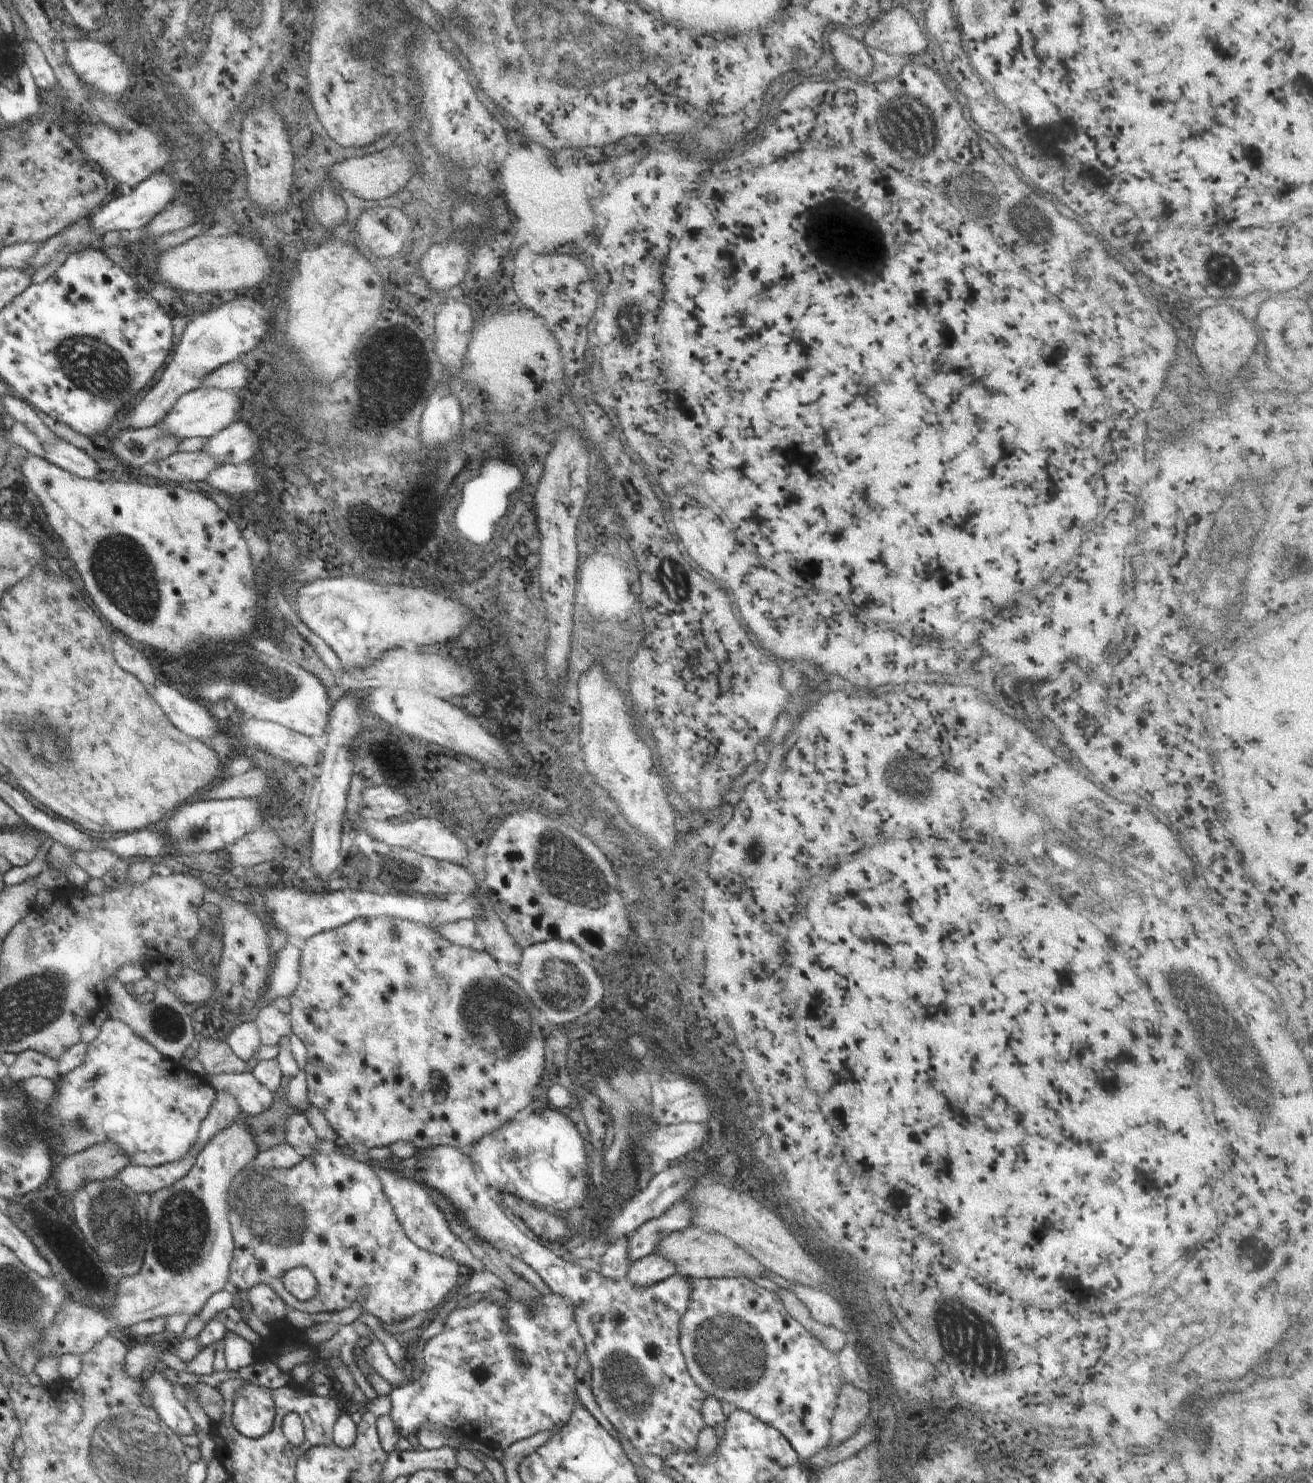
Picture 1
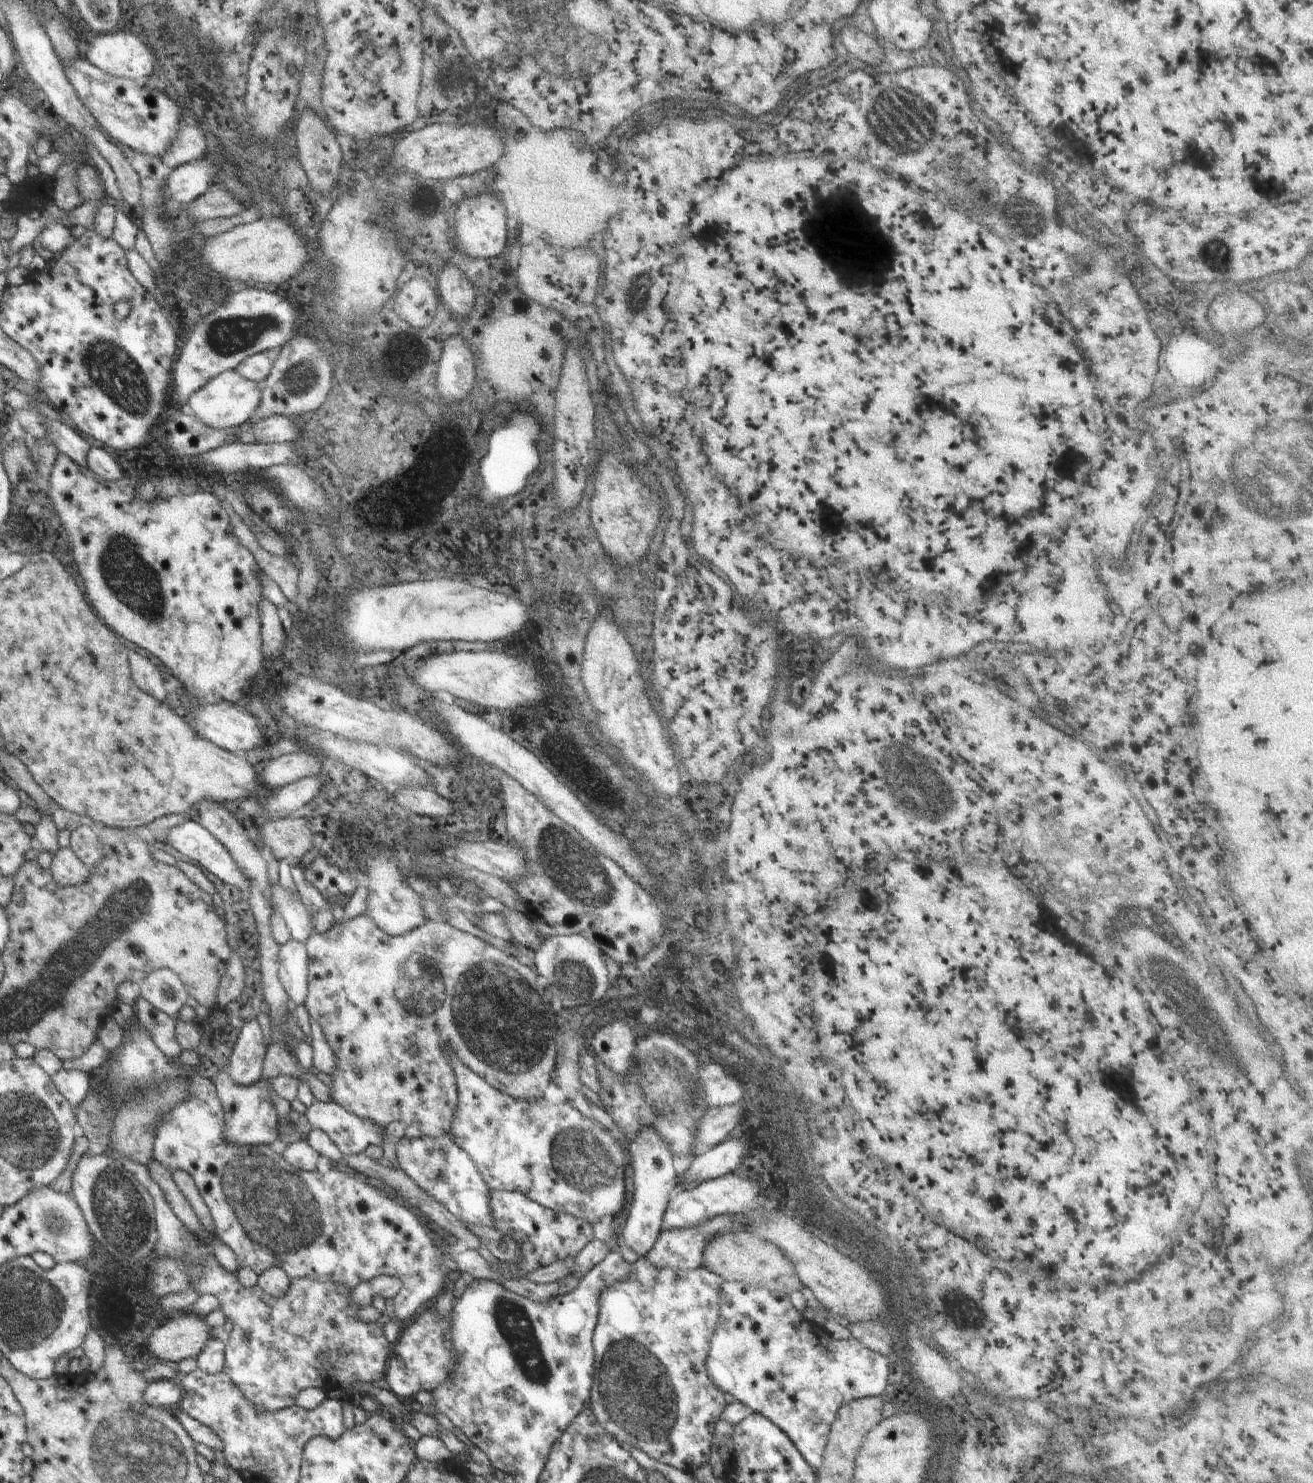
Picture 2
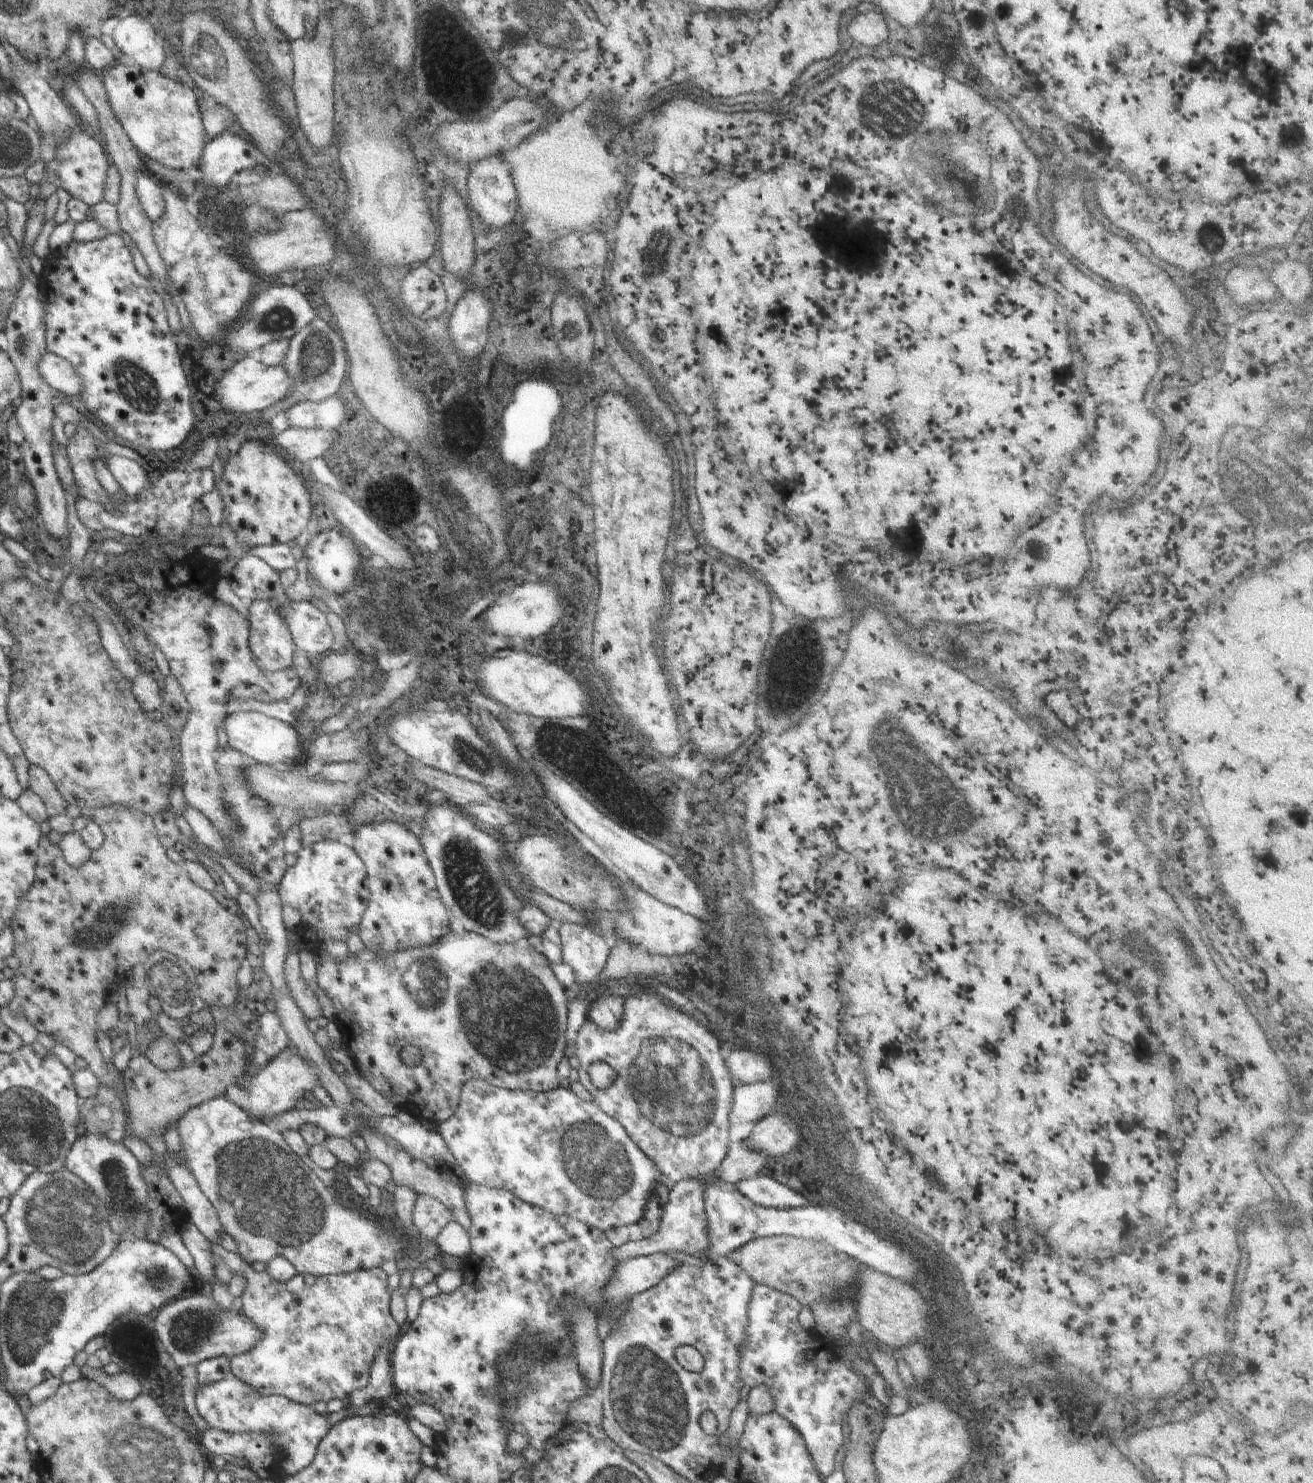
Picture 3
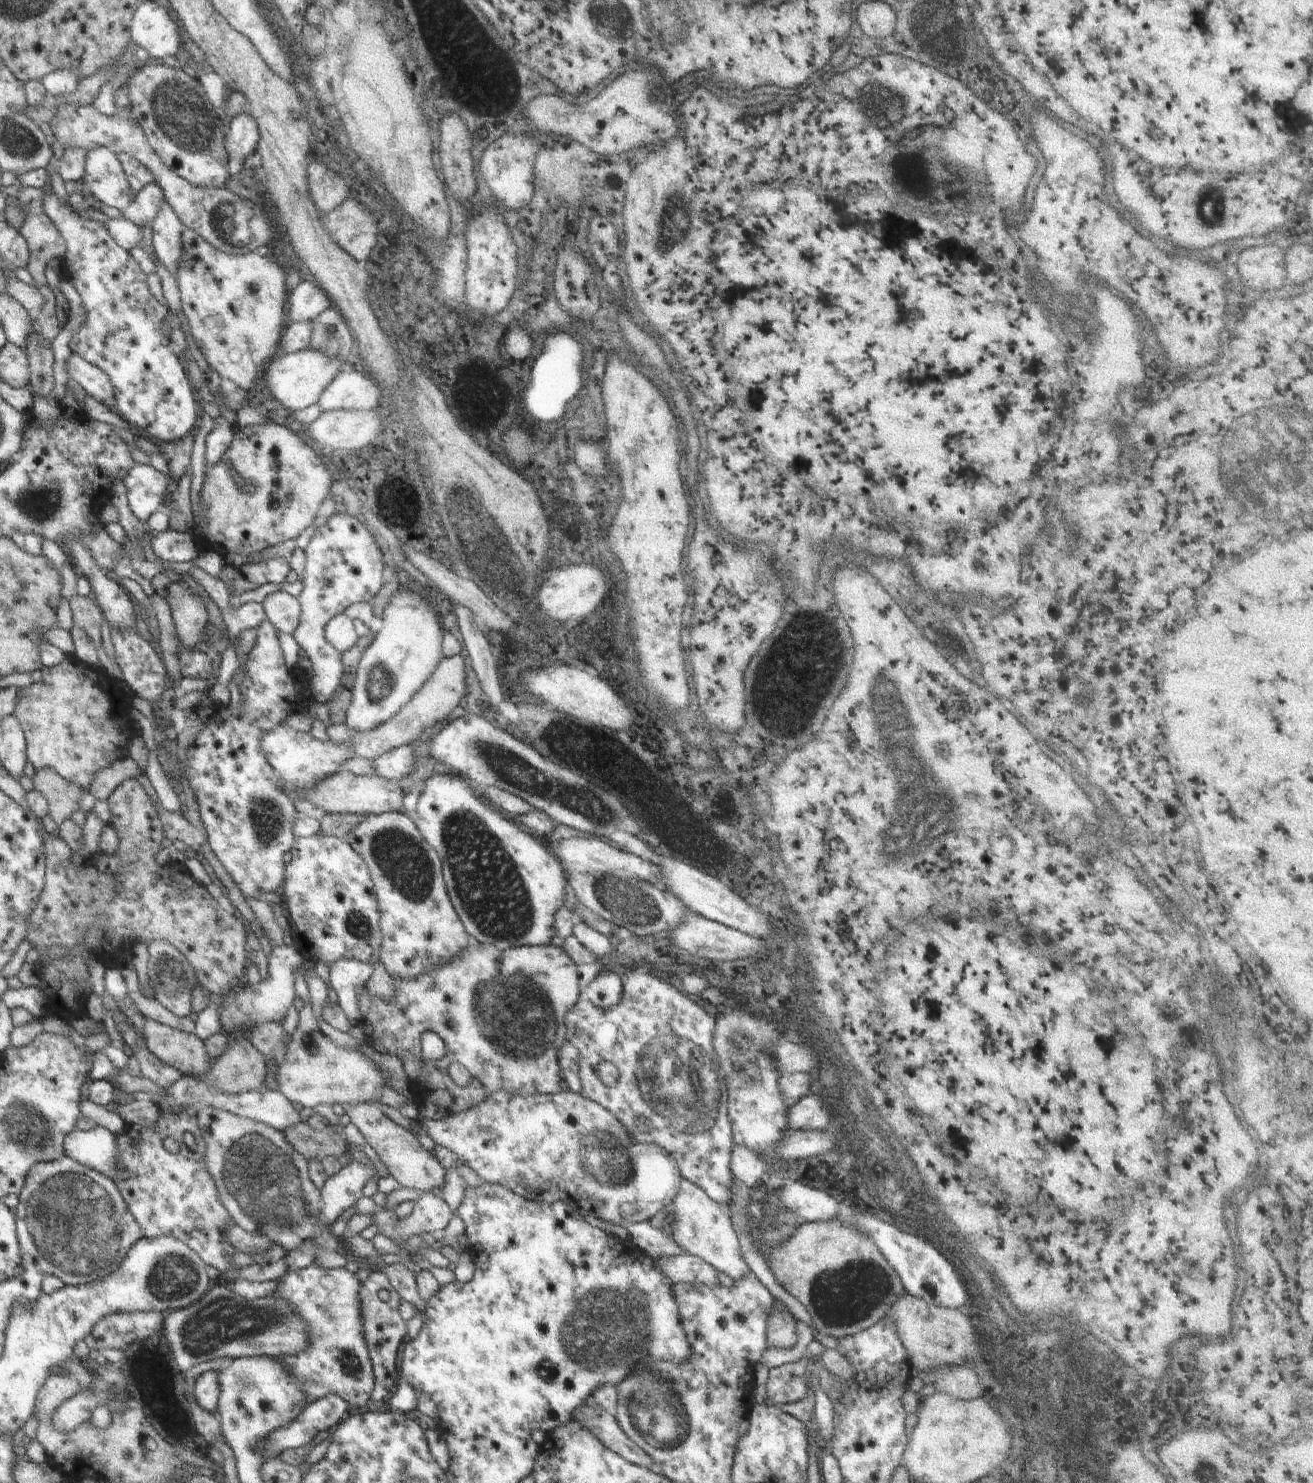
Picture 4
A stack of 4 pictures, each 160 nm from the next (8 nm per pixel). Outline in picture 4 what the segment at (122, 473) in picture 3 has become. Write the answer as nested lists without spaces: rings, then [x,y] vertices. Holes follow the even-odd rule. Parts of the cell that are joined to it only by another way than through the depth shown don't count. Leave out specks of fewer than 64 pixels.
[[[135,464],[123,478],[130,510],[143,523],[164,504],[170,476],[150,465]]]

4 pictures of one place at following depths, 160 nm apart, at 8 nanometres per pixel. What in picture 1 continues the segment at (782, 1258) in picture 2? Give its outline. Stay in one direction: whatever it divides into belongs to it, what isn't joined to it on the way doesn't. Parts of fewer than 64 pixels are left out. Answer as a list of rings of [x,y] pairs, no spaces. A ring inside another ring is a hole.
[[[688,1227],[680,1232],[671,1232],[659,1242],[656,1253],[674,1263],[679,1275],[695,1279],[721,1279],[722,1277],[750,1278],[766,1277],[768,1269],[748,1254],[741,1246],[735,1245],[726,1235],[707,1233],[698,1227]]]

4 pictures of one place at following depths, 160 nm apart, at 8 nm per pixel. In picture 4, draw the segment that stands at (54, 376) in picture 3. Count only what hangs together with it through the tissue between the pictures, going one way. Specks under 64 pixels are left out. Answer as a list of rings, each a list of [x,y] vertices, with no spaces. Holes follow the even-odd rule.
[[[72,353],[68,358],[67,367],[68,377],[79,382],[77,387],[82,387],[97,401],[106,402],[111,409],[117,408],[114,385],[110,377],[99,366]]]

